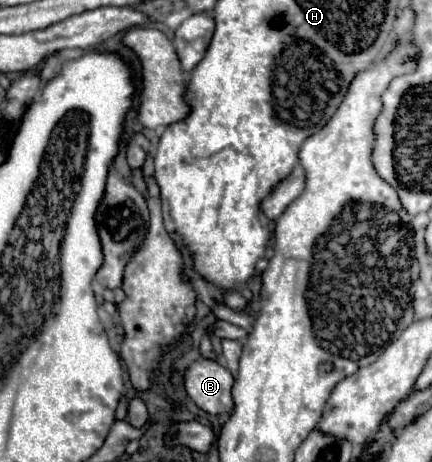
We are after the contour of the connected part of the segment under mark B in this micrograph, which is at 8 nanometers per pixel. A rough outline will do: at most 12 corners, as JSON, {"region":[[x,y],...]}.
{"region":[[215,359],[185,373],[187,395],[207,413],[233,411],[233,375]]}

